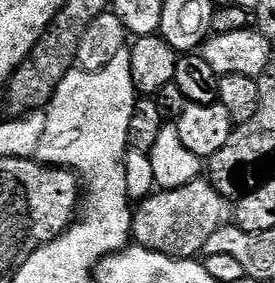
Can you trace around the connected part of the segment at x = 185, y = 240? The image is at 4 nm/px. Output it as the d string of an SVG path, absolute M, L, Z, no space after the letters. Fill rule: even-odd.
M196 180L176 190L159 190L142 199L131 215L131 236L134 245L143 246L170 258L194 259L203 254L205 242L221 227L228 225L233 206L222 198L211 183Z

